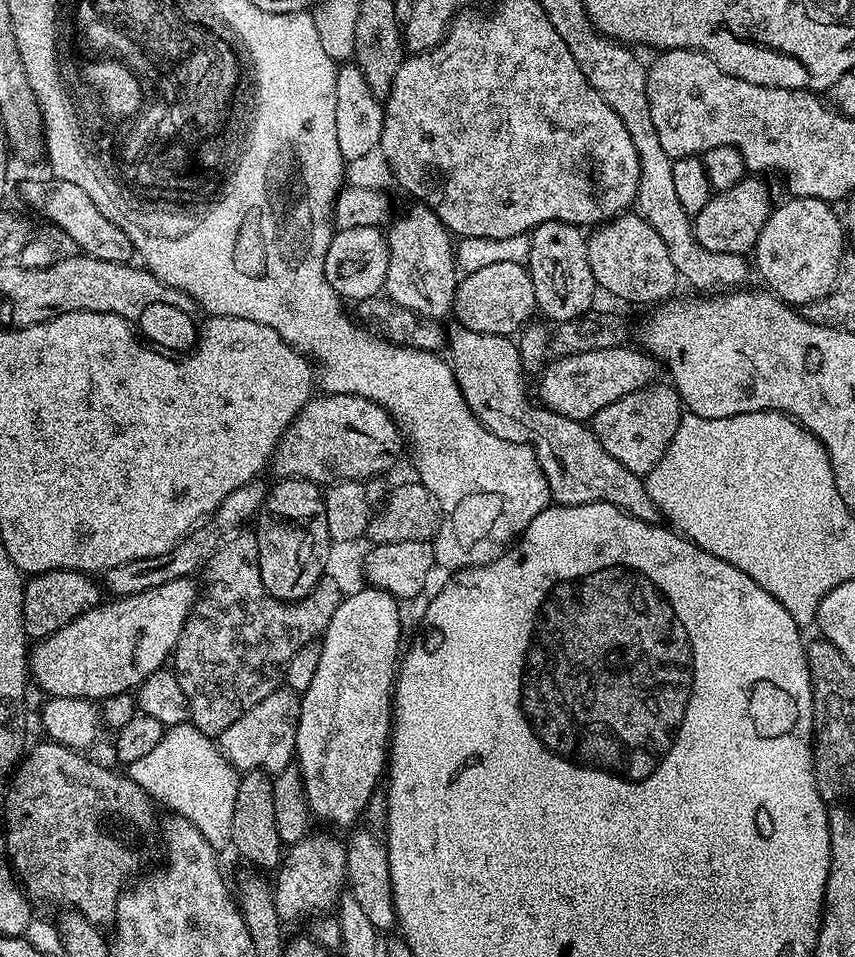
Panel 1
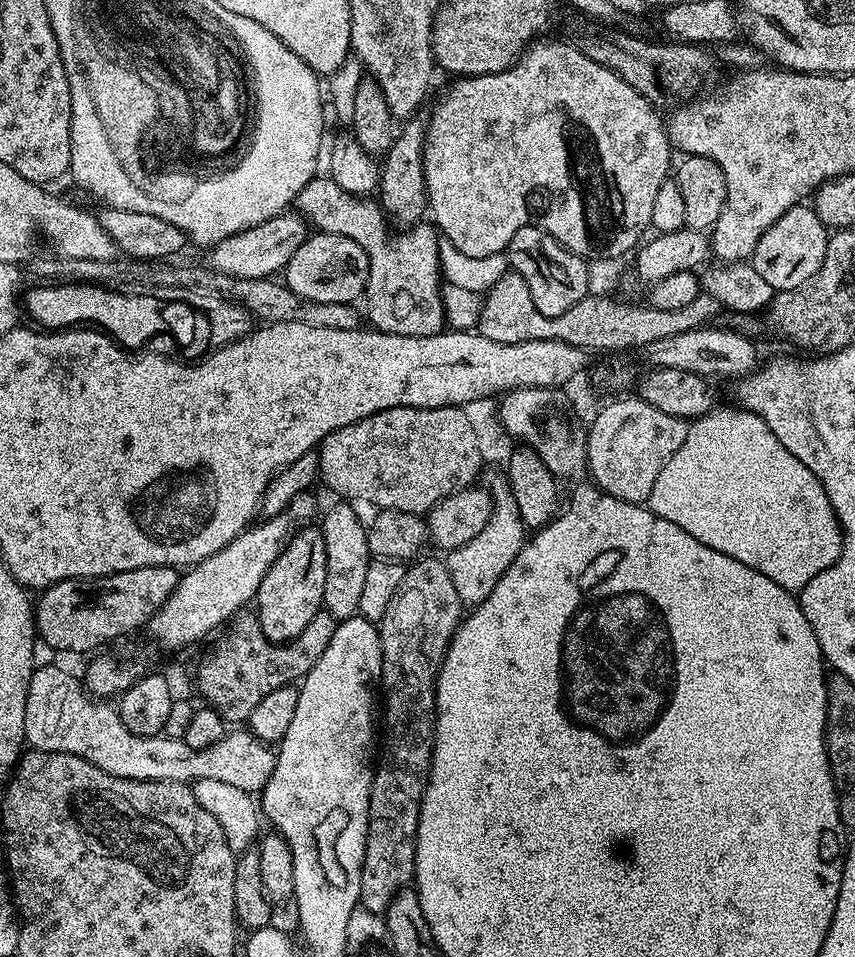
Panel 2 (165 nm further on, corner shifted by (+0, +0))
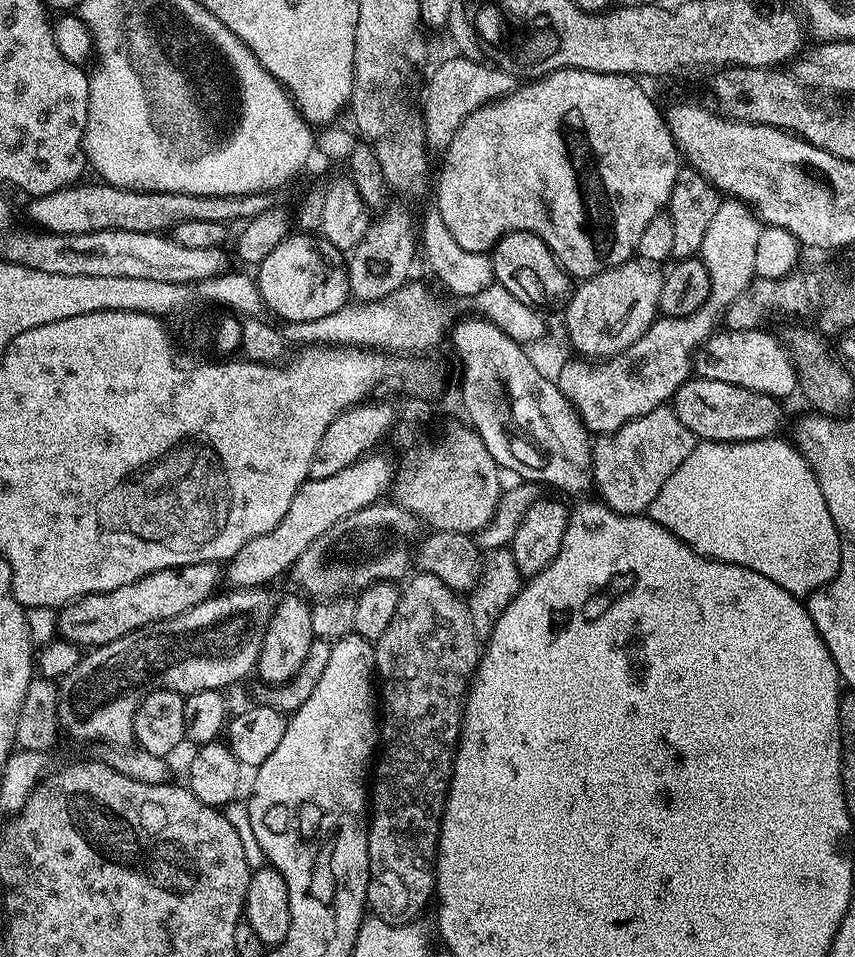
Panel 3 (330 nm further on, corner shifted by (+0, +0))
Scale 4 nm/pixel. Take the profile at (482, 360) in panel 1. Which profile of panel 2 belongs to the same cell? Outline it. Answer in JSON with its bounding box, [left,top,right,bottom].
[294,174,446,336]

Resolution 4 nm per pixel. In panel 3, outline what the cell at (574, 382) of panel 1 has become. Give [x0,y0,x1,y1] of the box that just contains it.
[674,378,782,446]

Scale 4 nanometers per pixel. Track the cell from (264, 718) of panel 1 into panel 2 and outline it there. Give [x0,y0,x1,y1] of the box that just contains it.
[24,667,276,794]

